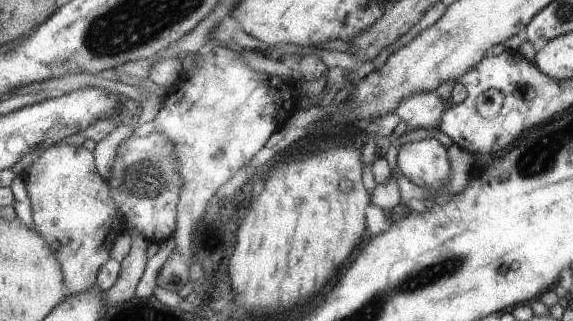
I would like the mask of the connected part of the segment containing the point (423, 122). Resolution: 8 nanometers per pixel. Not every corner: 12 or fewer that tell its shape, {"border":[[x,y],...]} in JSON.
{"border":[[435,92],[404,99],[395,114],[408,129],[438,129],[445,111]]}

